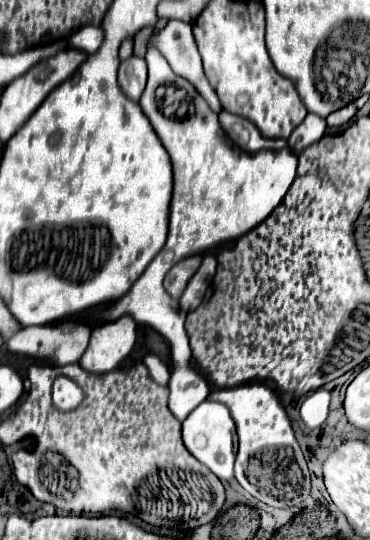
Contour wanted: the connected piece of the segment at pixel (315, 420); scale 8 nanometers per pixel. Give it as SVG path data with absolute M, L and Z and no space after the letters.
M319 388L307 396L307 400L301 406L301 420L309 428L317 428L325 422L327 412L329 412L329 398L331 394L325 388Z

